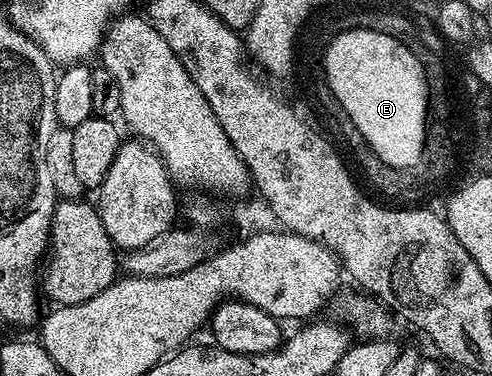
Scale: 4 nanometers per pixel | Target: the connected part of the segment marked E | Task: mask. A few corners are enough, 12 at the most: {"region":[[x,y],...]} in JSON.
{"region":[[348,29],[323,71],[381,157],[414,161],[424,89],[387,37]]}

